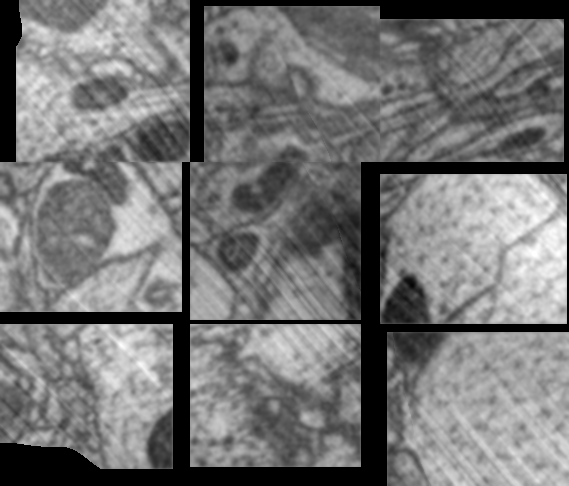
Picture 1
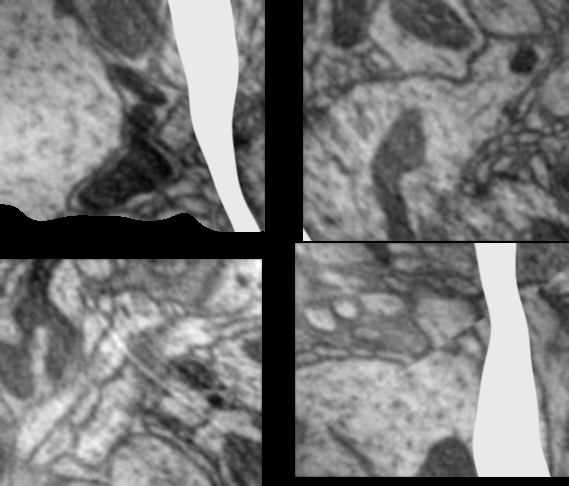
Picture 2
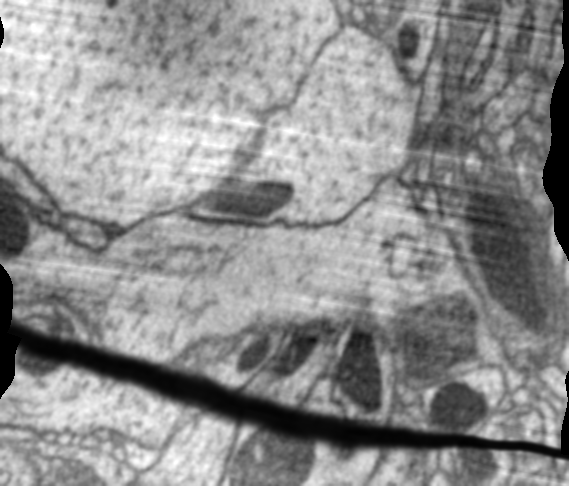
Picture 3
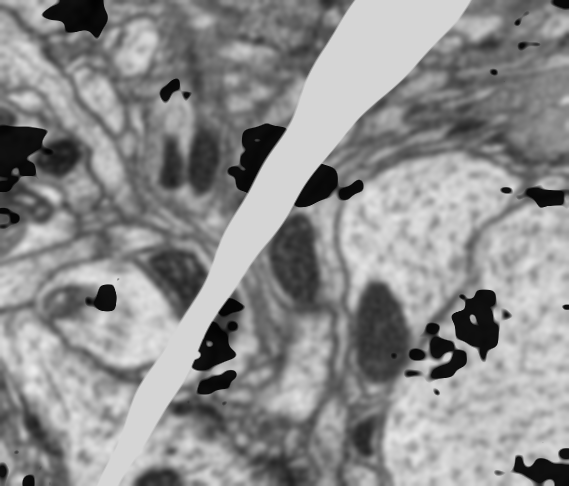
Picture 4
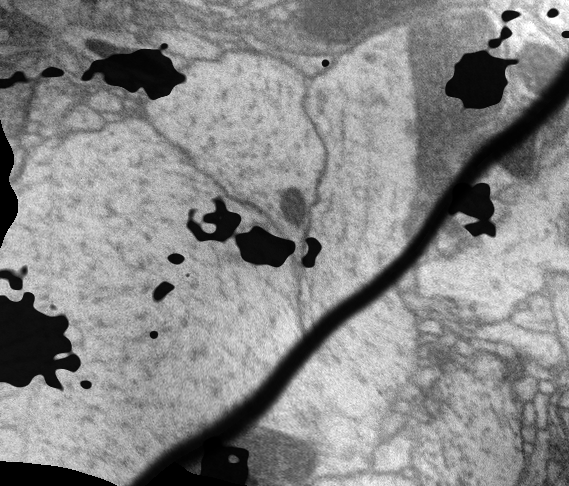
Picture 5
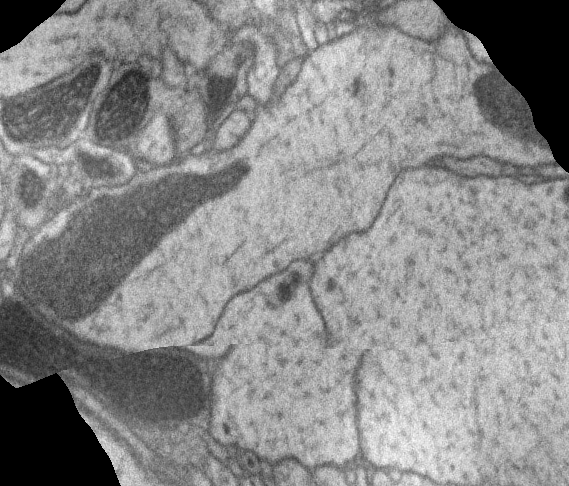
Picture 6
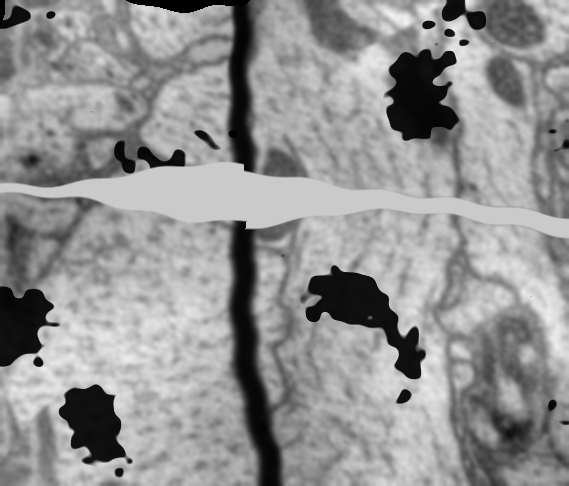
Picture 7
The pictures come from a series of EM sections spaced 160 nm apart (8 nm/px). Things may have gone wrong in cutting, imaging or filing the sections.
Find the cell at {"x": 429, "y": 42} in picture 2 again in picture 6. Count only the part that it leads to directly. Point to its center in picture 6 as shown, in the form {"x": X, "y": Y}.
{"x": 143, "y": 10}

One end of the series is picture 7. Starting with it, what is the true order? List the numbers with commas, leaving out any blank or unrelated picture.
7, 6, 5, 3, 1, 4, 2

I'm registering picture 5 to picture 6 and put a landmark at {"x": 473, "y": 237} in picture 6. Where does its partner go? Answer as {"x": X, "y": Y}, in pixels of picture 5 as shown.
{"x": 237, "y": 389}

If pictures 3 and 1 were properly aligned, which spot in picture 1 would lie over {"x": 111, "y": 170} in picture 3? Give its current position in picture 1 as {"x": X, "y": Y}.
{"x": 439, "y": 431}

